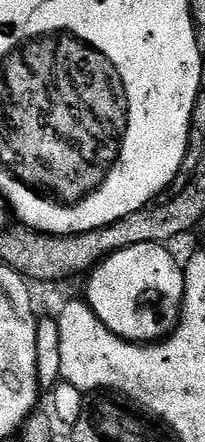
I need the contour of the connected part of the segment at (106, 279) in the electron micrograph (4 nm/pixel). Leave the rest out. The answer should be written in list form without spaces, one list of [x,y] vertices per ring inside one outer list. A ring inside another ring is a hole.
[[[143,244],[118,250],[101,260],[87,277],[83,299],[114,334],[136,344],[150,344],[171,336],[184,304],[184,268],[176,265],[162,244]]]

